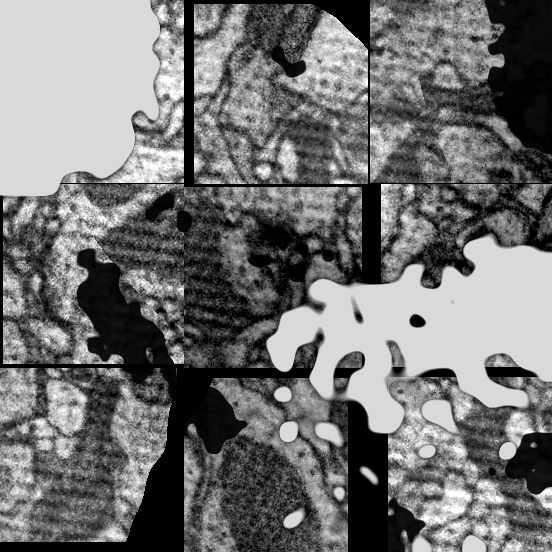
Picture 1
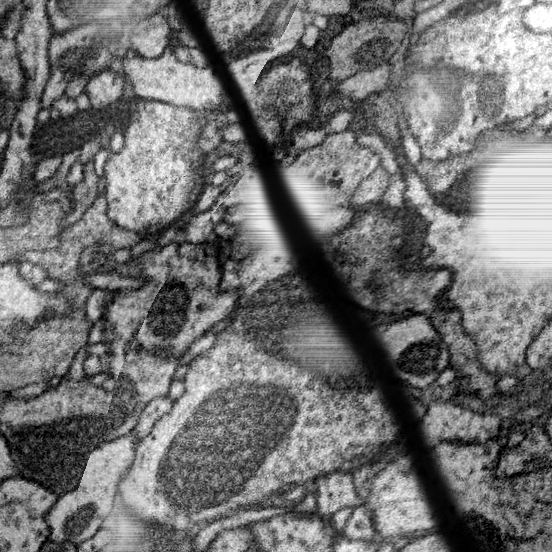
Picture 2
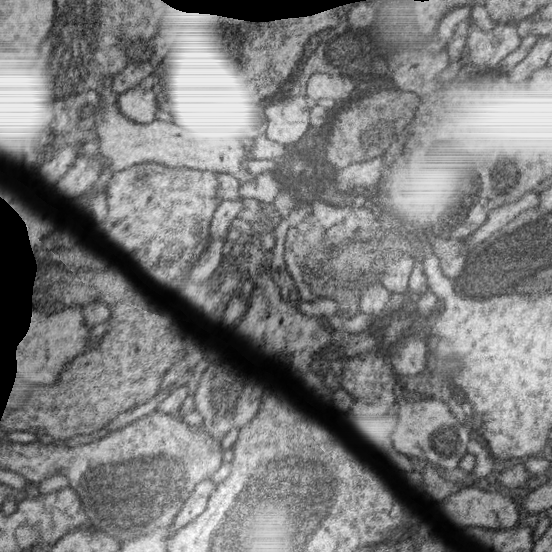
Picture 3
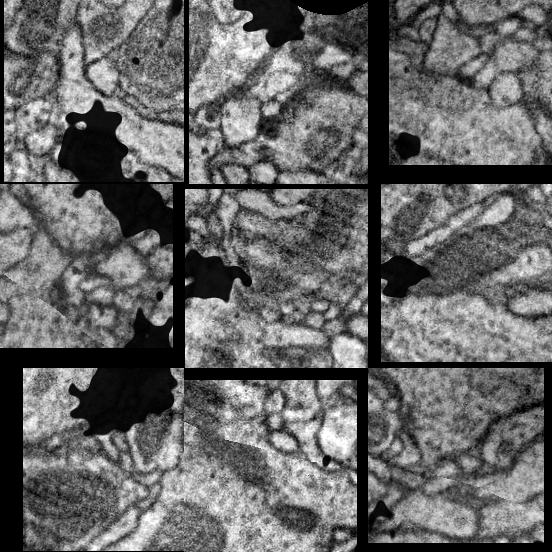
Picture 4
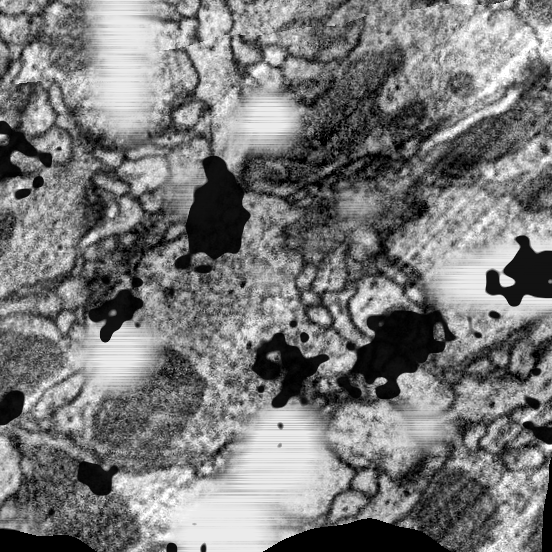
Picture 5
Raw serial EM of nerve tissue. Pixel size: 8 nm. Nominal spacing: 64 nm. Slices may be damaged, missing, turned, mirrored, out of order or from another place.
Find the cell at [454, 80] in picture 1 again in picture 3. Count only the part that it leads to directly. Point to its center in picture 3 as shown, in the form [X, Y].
[396, 278]

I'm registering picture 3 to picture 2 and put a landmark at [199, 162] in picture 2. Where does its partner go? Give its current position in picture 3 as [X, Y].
[206, 215]

